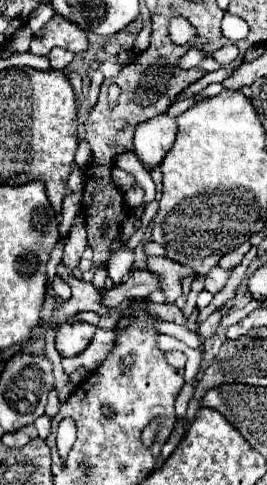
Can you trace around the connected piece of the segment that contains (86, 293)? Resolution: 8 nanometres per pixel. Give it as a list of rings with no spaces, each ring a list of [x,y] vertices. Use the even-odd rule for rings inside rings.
[[[62,263],[57,267],[57,274],[65,279],[73,291],[73,297],[61,305],[61,311],[53,315],[53,325],[59,325],[59,319],[67,319],[79,311],[95,311],[99,315],[107,313],[107,309],[101,305],[103,291],[97,291],[91,283],[77,279]]]

